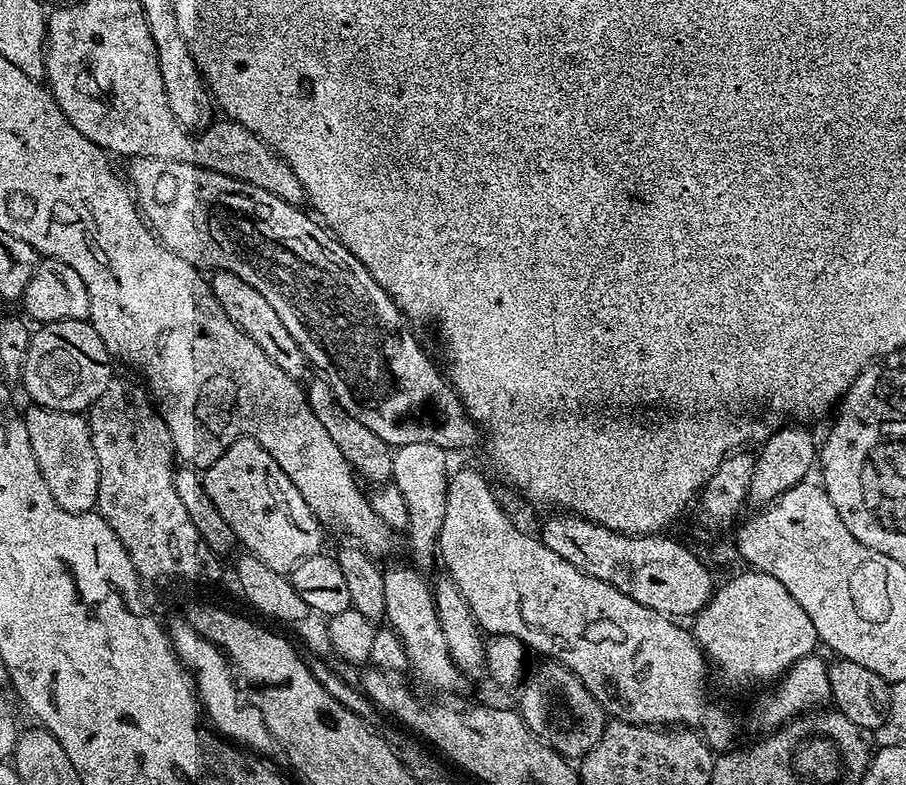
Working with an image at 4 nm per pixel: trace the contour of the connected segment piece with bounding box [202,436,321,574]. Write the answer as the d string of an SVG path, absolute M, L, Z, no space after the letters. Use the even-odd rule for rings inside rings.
M245 436L236 440L210 467L203 469L202 479L206 486L206 494L210 494L214 506L222 518L226 518L226 526L234 530L236 540L241 549L259 558L263 564L270 566L275 572L291 573L298 562L317 555L321 551L320 536L317 529L303 528L298 521L280 505L272 484L268 481L268 468L273 467L270 454Z

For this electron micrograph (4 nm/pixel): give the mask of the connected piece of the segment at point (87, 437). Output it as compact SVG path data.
M35 406L23 409L22 415L30 438L30 450L34 450L34 462L38 462L38 470L42 478L46 478L46 486L50 486L50 494L54 494L54 502L67 512L93 511L98 498L100 471L87 419L79 412L59 412Z

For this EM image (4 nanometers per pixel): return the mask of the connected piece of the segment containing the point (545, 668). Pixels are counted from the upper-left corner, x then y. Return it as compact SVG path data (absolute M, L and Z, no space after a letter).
M544 662L544 665L532 677L530 676L527 677L528 685L527 680L523 685L524 693L521 694L518 705L518 711L529 730L565 758L582 758L587 752L594 750L604 737L606 713L604 707L590 694L590 690L586 690L584 683L564 664L555 662Z

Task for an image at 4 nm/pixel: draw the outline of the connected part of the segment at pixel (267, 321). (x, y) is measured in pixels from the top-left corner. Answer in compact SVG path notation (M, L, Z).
M216 272L210 280L212 293L223 312L236 326L238 326L252 341L262 347L262 352L279 369L293 378L300 378L306 369L306 361L301 353L300 347L294 338L291 338L290 332L286 330L282 323L282 318L275 313L274 308L262 294L250 286L248 282L242 282L236 275L229 272Z

